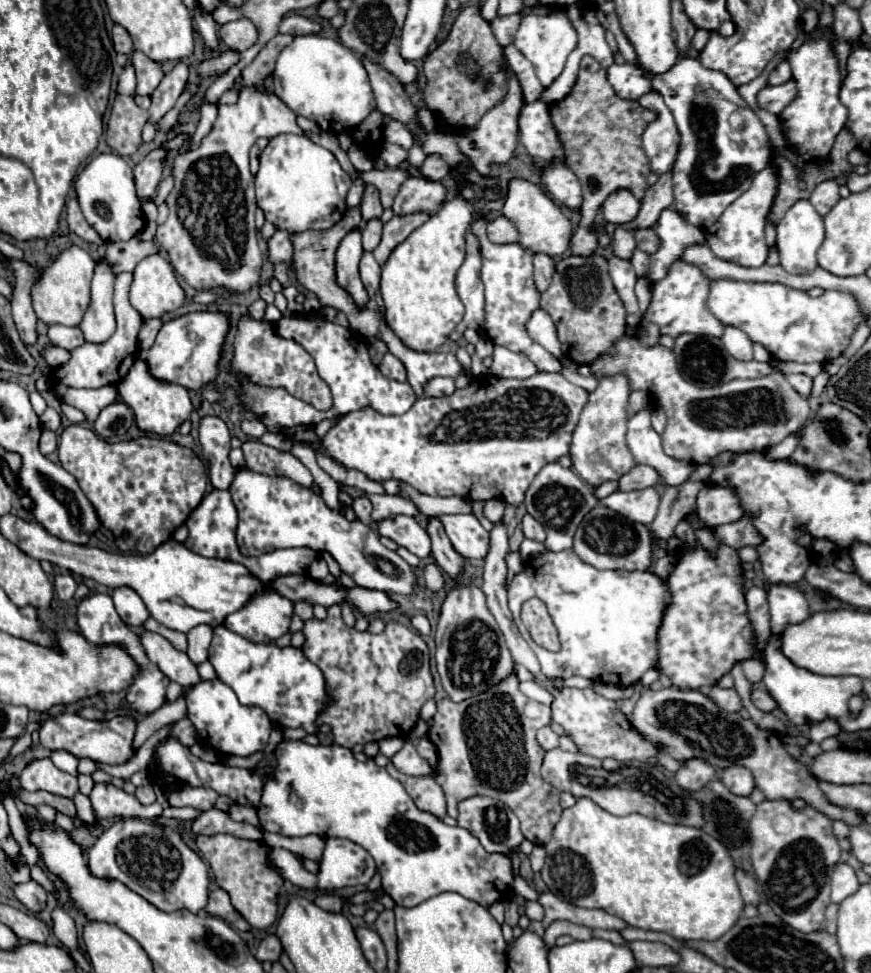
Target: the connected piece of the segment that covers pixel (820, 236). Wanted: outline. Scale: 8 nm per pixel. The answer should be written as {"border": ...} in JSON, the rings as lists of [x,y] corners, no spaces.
{"border":[[[798,200],[776,226],[776,248],[780,252],[780,266],[790,274],[812,274],[818,268],[816,252],[824,242],[824,222],[808,200]]]}

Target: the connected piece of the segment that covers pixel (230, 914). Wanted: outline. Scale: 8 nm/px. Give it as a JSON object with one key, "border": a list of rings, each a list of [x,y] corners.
{"border":[[[216,888],[214,892],[210,892],[210,898],[208,898],[208,904],[206,904],[204,912],[226,920],[236,930],[244,930],[244,932],[250,930],[250,924],[238,914],[238,910],[230,902],[230,896],[222,888]]]}

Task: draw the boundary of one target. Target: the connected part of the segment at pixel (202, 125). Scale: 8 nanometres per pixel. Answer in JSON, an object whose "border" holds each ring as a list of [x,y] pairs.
{"border":[[[202,106],[200,110],[200,122],[196,126],[196,132],[190,140],[190,146],[188,150],[196,150],[202,142],[202,138],[206,138],[206,134],[210,134],[212,126],[214,126],[214,120],[216,120],[216,106]]]}

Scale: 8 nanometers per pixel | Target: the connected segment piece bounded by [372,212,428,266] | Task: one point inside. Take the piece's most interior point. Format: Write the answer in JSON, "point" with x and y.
{"point":[398,228]}

